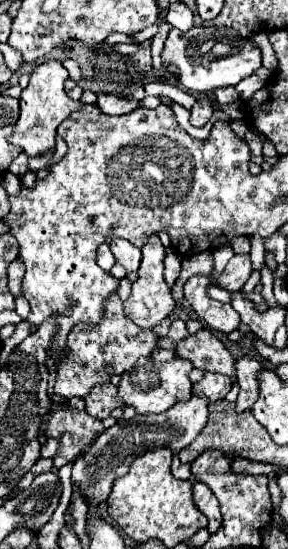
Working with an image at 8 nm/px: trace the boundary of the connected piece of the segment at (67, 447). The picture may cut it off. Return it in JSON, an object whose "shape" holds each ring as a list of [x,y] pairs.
{"shape":[[[70,399],[62,403],[56,411],[50,411],[44,435],[60,443],[58,453],[54,455],[54,467],[62,467],[74,461],[82,447],[86,447],[96,433],[102,433],[102,421],[90,417],[84,411],[84,399]]]}

